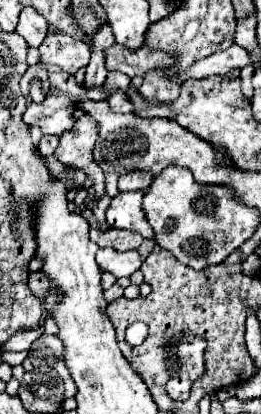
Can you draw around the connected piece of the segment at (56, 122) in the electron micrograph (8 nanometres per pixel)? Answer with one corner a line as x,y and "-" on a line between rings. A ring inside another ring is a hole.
62,71
50,73
50,93
42,105
30,103
22,115
26,125
36,125
42,129
44,135
62,135
62,131
72,129
74,125
74,109
72,99
84,97
86,89
76,85
72,75
64,75

